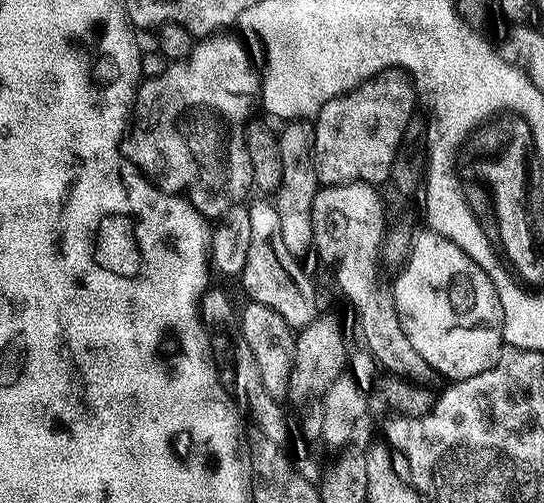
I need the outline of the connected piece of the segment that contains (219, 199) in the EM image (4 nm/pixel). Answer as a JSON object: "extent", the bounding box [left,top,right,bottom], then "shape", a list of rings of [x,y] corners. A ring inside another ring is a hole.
{"extent":[124,32,260,220],"shape":[[[218,32],[213,36],[206,36],[195,45],[194,51],[184,59],[181,64],[172,64],[164,72],[164,76],[159,78],[145,79],[139,85],[138,96],[134,104],[133,117],[136,124],[131,125],[128,130],[128,141],[124,146],[124,153],[155,186],[166,191],[167,194],[182,194],[190,199],[197,210],[204,215],[207,220],[217,220],[228,212],[228,208],[239,205],[243,201],[242,198],[246,193],[252,190],[252,164],[248,160],[248,152],[246,151],[246,127],[251,121],[254,106],[256,110],[256,95],[260,90],[260,74],[250,63],[250,54],[237,42],[234,38],[229,38],[226,32]]]}

